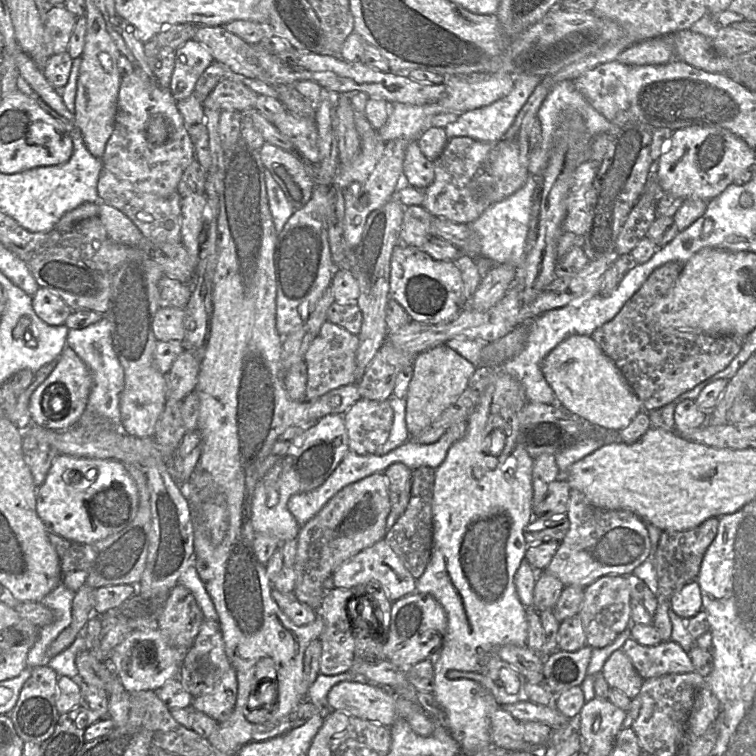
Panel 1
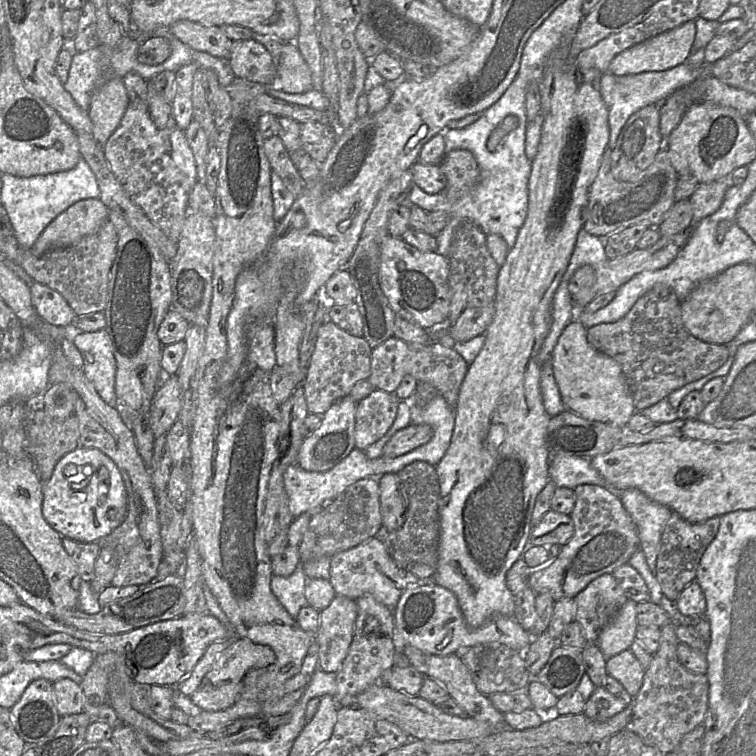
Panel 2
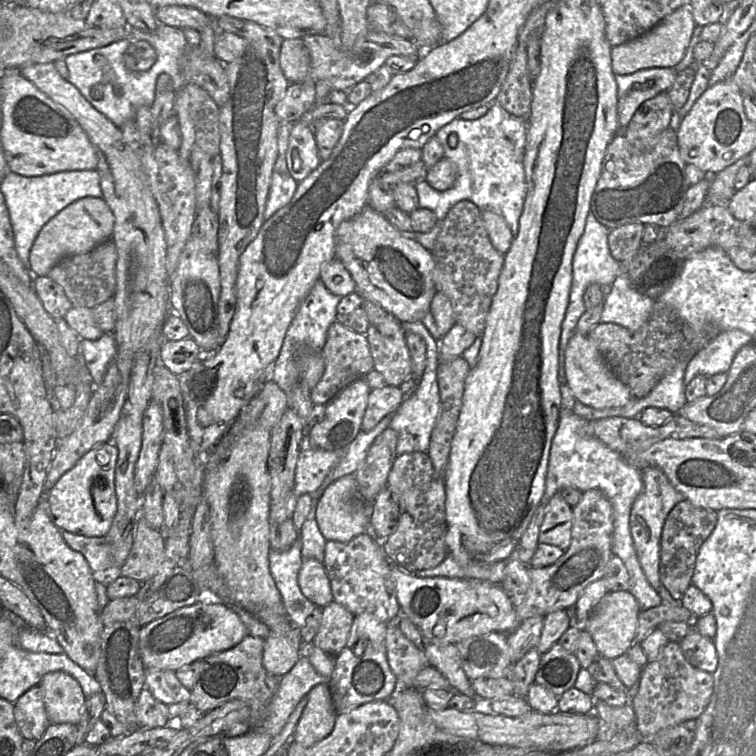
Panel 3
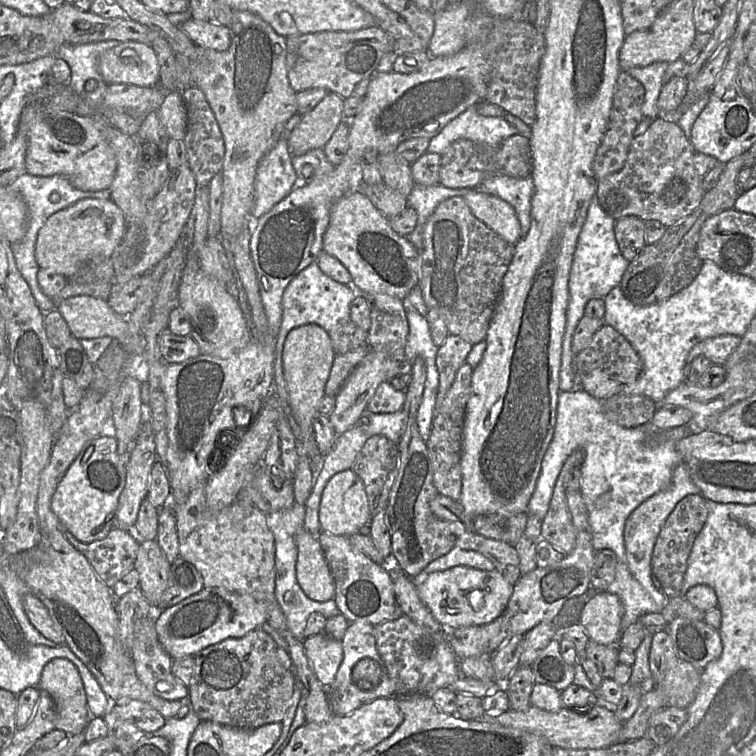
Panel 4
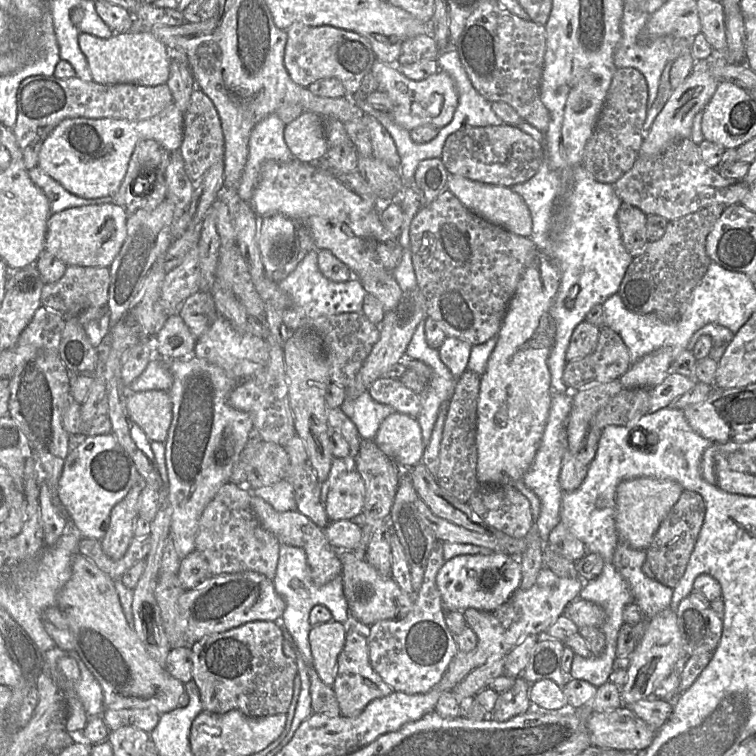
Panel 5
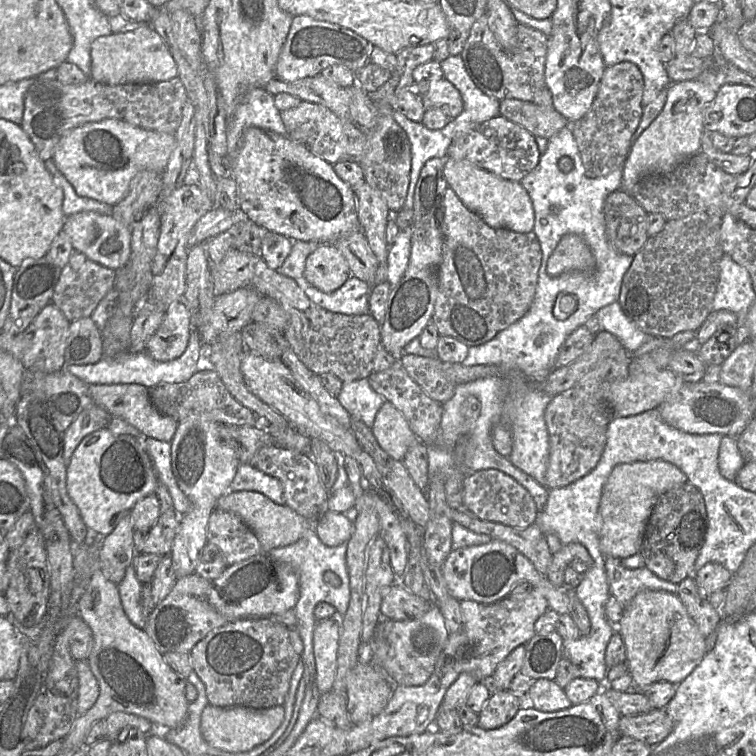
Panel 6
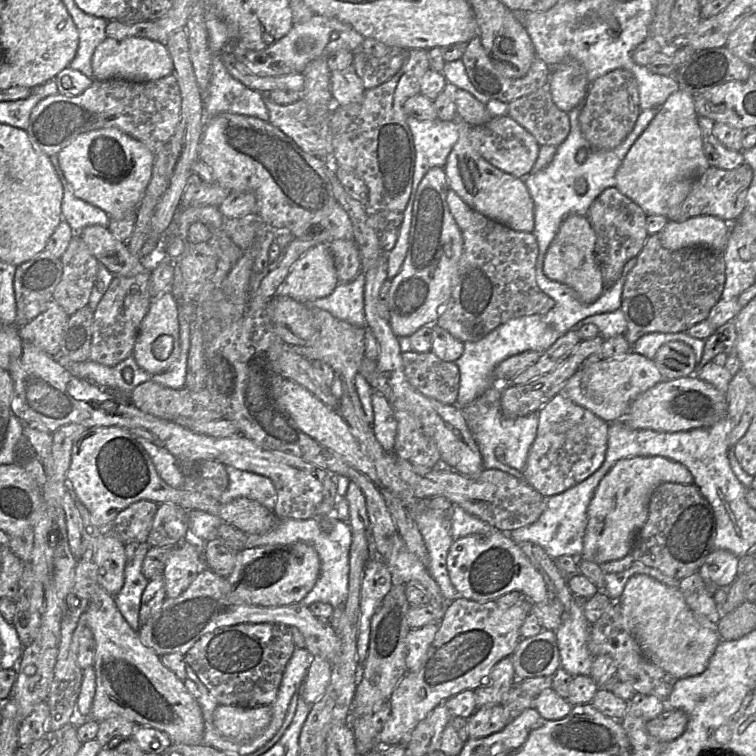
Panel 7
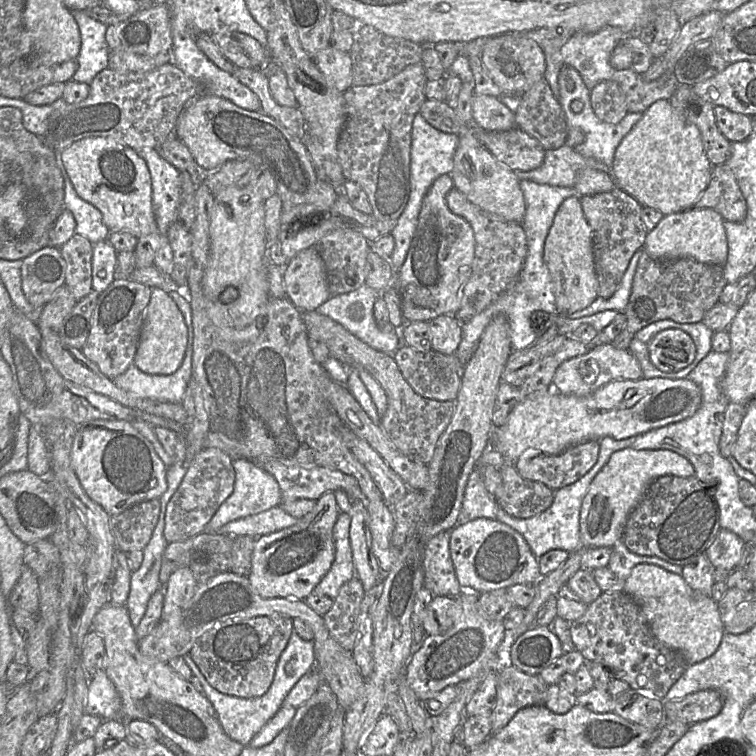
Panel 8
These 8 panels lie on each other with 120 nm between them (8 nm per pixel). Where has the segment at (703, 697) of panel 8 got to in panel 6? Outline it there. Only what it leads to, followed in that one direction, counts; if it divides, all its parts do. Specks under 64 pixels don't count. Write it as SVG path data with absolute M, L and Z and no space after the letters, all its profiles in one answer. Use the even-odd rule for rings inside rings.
M665 709L651 711L633 716L621 716L620 735L642 741L651 747L662 742L673 730L674 722Z

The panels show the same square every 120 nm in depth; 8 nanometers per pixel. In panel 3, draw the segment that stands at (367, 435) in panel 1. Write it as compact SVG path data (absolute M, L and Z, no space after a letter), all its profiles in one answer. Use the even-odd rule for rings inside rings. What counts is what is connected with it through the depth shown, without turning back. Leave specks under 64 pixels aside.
M384 386L371 390L363 417L361 430L372 430L384 417L392 415L405 397L400 388Z

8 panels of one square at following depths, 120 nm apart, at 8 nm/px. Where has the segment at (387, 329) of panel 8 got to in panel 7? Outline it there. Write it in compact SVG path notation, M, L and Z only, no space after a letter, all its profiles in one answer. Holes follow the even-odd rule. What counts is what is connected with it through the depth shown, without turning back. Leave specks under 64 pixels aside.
M361 271L351 283L339 284L331 295L311 303L314 307L326 310L340 320L357 327L366 327L365 285L365 272Z

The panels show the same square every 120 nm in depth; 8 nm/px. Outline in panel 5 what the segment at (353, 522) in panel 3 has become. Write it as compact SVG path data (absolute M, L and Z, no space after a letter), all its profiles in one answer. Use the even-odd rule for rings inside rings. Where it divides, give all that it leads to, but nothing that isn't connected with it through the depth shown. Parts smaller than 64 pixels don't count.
M352 468L331 485L324 507L329 521L351 520L363 512L364 502L364 481Z

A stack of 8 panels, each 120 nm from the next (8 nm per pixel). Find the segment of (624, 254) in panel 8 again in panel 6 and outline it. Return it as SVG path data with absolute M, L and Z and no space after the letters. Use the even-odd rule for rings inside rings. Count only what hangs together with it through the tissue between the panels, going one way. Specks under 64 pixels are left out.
M622 189L610 193L603 207L605 232L619 253L634 256L644 246L648 213Z

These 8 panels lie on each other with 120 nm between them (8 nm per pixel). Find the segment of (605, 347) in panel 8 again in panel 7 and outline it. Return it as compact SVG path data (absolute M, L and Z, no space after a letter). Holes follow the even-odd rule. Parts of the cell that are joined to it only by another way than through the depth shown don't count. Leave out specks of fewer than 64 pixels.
M633 350L620 356L584 365L567 381L563 394L608 423L622 421L631 403L643 392L661 382L655 361Z

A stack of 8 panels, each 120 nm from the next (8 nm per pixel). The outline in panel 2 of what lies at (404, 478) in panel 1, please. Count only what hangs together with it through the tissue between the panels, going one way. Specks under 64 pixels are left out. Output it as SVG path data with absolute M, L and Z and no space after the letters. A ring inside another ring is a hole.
M397 473L383 474L379 479L382 526L389 532L399 529L405 520L406 505Z

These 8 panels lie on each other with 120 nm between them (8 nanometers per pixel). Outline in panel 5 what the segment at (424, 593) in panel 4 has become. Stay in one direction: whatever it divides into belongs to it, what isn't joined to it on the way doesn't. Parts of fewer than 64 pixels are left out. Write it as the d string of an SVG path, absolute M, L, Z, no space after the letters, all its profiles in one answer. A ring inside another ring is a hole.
M505 552L487 555L459 555L444 563L440 568L436 585L445 610L463 611L475 608L492 611L504 604L519 588L522 579L521 564L518 558Z

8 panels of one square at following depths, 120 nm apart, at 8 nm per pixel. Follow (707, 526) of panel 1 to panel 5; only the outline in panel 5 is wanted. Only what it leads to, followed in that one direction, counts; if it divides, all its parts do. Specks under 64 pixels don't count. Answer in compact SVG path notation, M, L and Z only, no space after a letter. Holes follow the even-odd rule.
M683 491L677 503L661 522L653 540L646 550L655 579L661 584L674 589L685 573L690 556L695 547L706 514L703 497L693 491Z

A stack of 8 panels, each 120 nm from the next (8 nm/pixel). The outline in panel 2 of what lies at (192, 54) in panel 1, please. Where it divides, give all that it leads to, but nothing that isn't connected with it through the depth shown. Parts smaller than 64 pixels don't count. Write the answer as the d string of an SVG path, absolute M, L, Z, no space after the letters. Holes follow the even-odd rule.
M193 61L176 72L175 96L171 106L177 127L183 131L186 131L193 120L192 85L198 70L200 70L199 65Z

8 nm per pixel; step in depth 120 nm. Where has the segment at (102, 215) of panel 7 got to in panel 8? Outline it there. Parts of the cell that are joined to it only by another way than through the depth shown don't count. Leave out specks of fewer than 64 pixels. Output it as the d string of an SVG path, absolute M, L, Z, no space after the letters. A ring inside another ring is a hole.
M54 150L54 154L64 179L64 209L70 211L75 219L75 233L85 237L92 244L108 240L110 230L103 223L101 212L77 195L63 165L62 151Z

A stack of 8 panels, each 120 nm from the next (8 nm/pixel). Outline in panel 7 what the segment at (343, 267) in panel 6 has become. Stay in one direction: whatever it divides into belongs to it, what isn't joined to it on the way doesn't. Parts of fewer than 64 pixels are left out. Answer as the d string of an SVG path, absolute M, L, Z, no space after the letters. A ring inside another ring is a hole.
M328 244L308 250L292 267L279 293L302 303L331 295L339 285Z

